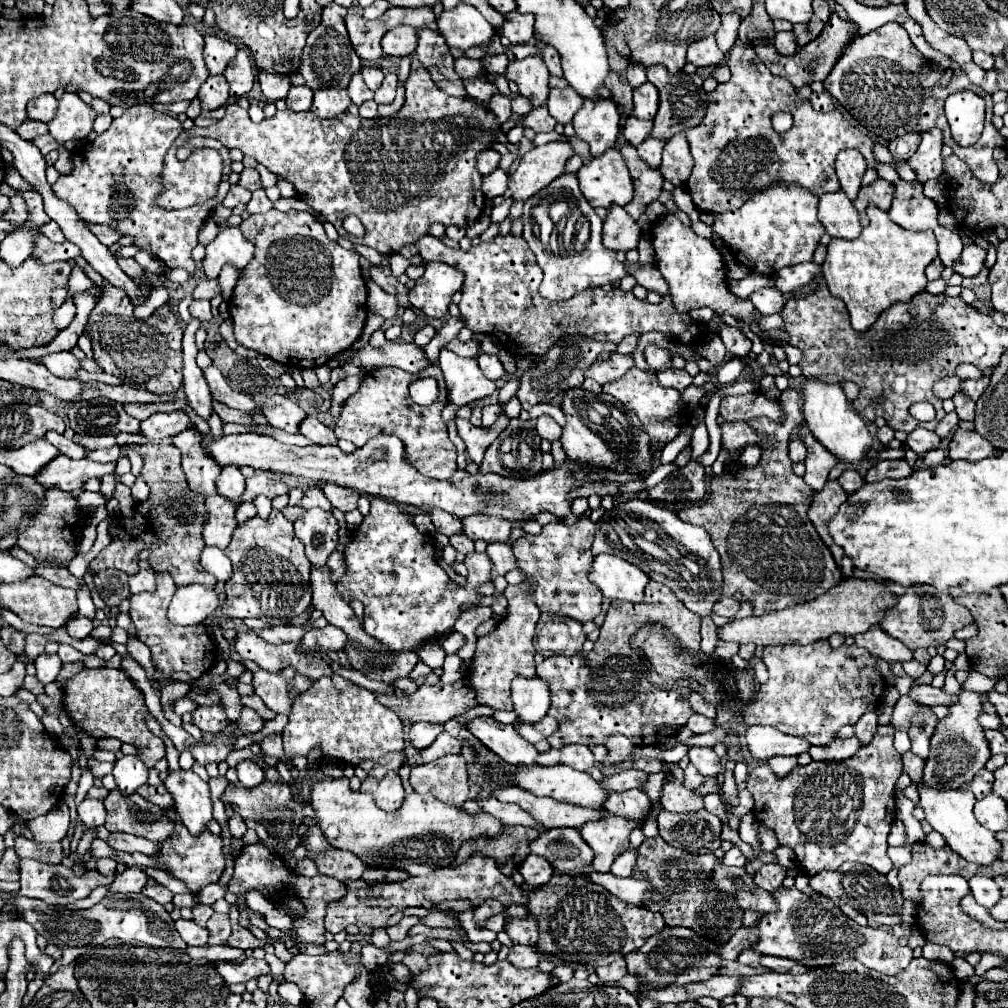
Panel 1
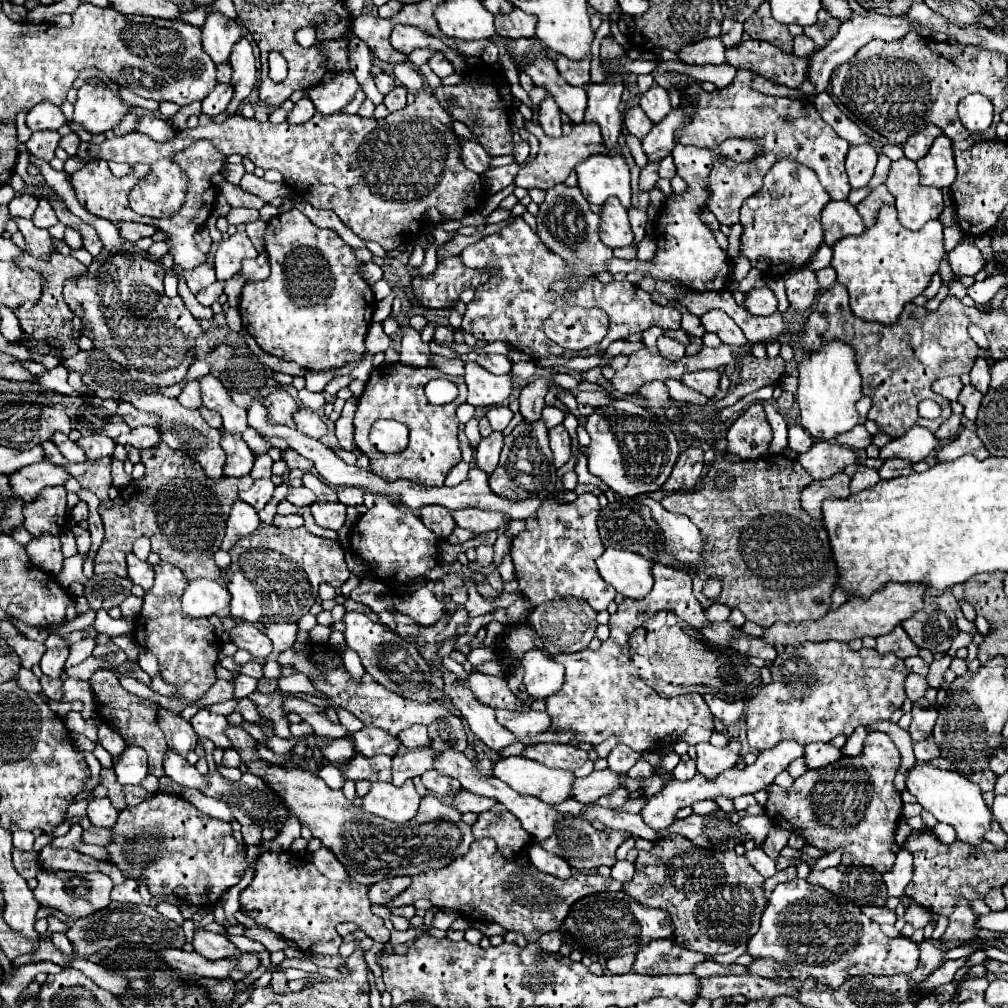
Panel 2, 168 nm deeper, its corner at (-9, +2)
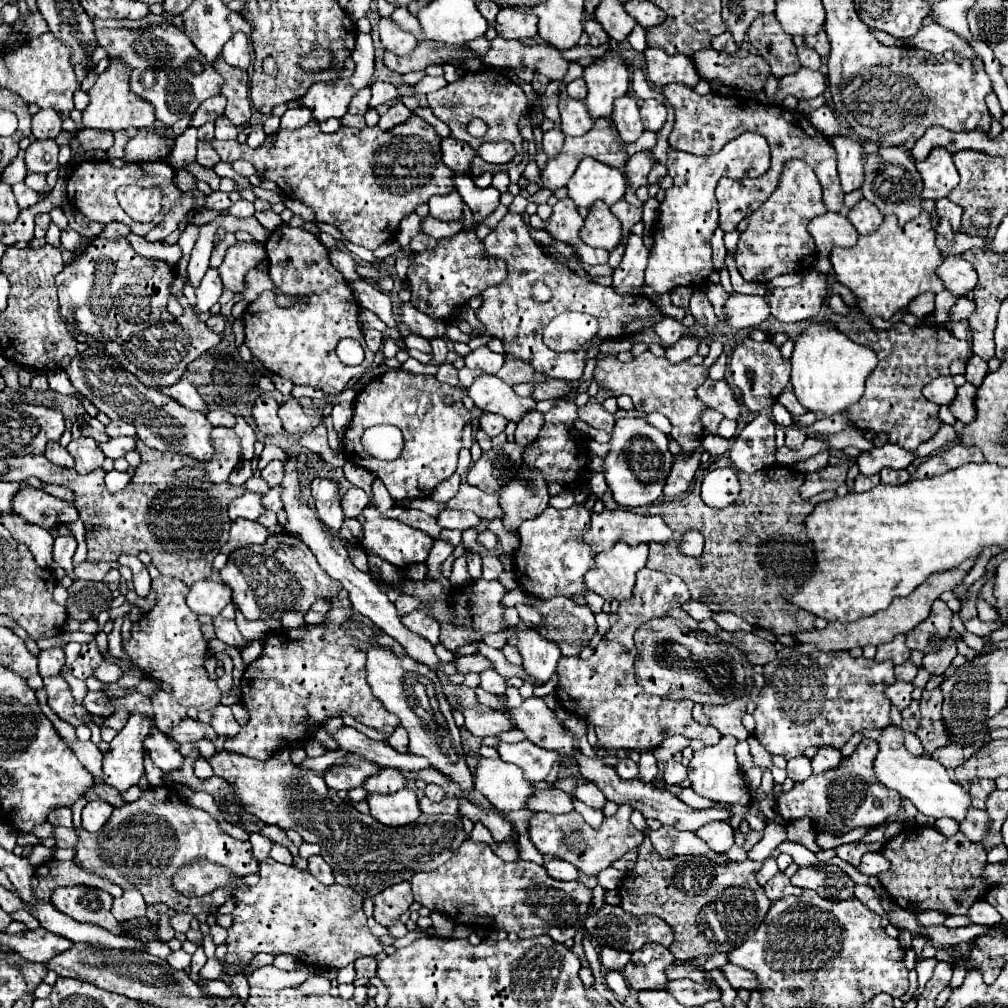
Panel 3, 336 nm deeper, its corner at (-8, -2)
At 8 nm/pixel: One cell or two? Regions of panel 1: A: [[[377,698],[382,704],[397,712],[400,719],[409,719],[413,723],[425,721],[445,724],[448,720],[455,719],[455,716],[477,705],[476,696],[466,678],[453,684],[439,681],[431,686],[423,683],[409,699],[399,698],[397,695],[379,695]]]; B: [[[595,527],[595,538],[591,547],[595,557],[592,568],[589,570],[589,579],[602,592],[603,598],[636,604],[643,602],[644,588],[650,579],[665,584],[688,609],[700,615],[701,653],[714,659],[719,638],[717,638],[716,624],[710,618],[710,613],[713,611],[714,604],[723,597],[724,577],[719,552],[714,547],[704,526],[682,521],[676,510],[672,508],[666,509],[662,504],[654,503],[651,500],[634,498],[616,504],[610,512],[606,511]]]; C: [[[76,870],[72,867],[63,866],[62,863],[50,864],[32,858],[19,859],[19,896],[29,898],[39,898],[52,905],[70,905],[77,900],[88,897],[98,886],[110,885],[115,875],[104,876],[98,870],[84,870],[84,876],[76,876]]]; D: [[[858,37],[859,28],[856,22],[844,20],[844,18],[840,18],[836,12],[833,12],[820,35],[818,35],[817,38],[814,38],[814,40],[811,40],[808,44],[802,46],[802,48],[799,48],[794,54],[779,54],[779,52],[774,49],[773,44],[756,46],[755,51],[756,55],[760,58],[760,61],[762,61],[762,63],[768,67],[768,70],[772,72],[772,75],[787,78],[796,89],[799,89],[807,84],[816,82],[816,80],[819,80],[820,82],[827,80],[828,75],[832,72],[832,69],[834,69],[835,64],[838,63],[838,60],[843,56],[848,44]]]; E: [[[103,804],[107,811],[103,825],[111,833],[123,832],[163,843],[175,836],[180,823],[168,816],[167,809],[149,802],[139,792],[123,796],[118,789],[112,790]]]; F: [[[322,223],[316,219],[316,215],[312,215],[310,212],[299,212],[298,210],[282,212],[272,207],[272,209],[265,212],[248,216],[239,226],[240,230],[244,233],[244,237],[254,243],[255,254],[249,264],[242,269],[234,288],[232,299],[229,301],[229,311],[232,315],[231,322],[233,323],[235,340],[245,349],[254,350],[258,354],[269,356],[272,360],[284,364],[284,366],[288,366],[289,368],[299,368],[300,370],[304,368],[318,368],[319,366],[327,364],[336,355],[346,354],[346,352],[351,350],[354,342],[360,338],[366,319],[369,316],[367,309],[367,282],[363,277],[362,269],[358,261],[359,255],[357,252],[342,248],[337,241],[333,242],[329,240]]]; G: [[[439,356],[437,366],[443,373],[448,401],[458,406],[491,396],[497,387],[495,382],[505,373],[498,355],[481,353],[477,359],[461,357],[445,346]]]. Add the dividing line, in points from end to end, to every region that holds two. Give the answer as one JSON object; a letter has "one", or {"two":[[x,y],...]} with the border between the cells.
{"A":"one","B":{"two":[[595,556],[600,553],[618,555],[633,563],[650,578]]},"C":"one","D":"one","E":"one","F":"one","G":{"two":[[477,359],[481,371],[489,379],[495,381]]}}

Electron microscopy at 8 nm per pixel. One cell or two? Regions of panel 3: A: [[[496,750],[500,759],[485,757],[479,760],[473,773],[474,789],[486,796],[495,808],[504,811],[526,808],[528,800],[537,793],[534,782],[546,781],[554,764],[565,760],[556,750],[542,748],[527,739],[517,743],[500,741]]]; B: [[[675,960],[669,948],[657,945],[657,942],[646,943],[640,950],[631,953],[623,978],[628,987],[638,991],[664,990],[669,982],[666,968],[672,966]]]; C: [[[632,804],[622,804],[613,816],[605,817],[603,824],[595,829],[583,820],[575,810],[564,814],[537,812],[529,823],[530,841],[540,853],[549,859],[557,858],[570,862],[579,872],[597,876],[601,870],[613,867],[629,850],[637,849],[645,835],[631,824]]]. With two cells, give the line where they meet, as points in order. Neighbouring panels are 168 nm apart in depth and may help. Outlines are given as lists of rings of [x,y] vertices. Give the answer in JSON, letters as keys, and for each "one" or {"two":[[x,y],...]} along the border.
{"A":{"two":[[500,759],[502,758],[509,763],[517,765],[523,774],[533,782]]},"B":"one","C":"one"}

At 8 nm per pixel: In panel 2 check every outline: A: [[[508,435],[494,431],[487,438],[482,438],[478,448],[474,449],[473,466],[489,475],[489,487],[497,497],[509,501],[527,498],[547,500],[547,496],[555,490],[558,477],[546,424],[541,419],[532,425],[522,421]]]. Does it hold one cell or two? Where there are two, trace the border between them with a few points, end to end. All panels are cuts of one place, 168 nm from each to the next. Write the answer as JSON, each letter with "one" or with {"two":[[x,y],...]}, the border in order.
{"A":{"two":[[504,436],[498,463],[489,475]]}}

